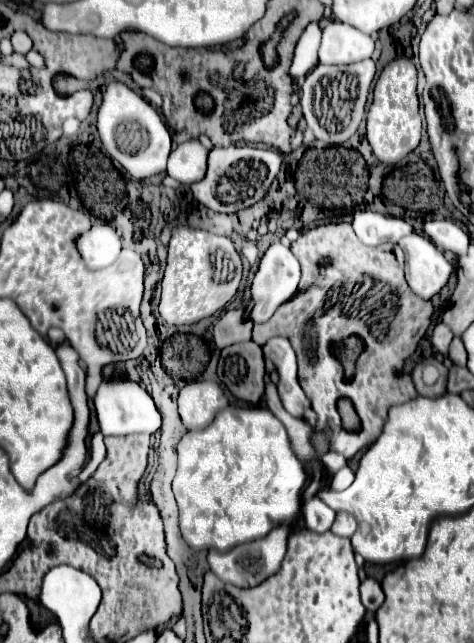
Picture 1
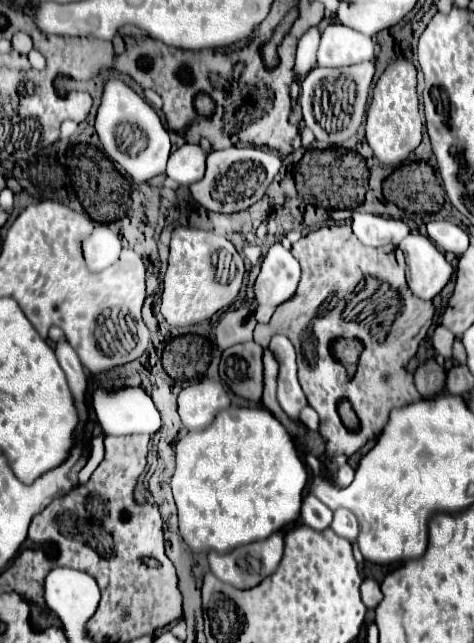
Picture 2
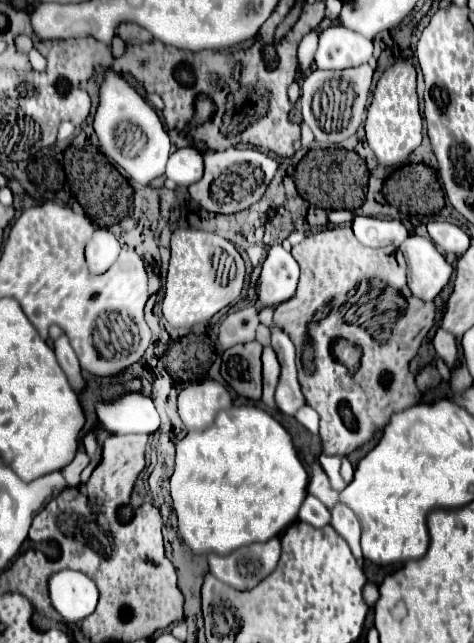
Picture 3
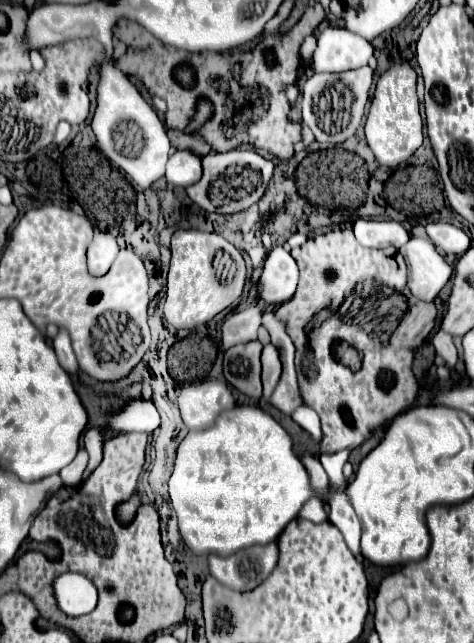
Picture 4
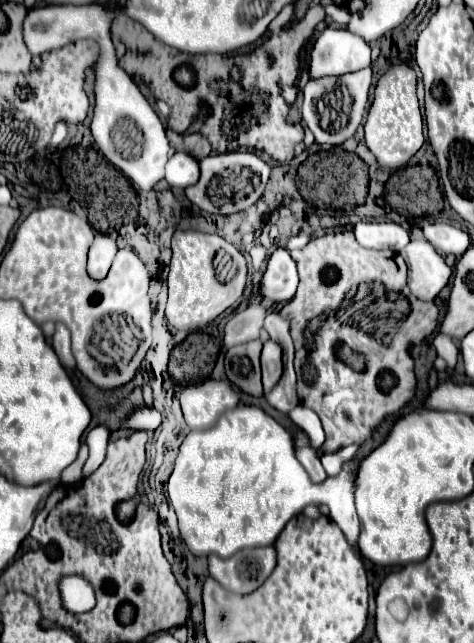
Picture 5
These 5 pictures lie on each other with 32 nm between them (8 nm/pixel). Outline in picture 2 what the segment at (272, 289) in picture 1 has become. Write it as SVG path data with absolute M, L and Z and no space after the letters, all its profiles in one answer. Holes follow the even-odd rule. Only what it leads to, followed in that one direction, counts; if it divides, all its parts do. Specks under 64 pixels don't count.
M276 242L262 260L260 274L254 284L256 294L256 318L258 322L268 324L272 310L282 302L290 300L296 292L300 280L298 260L286 250L280 242Z

